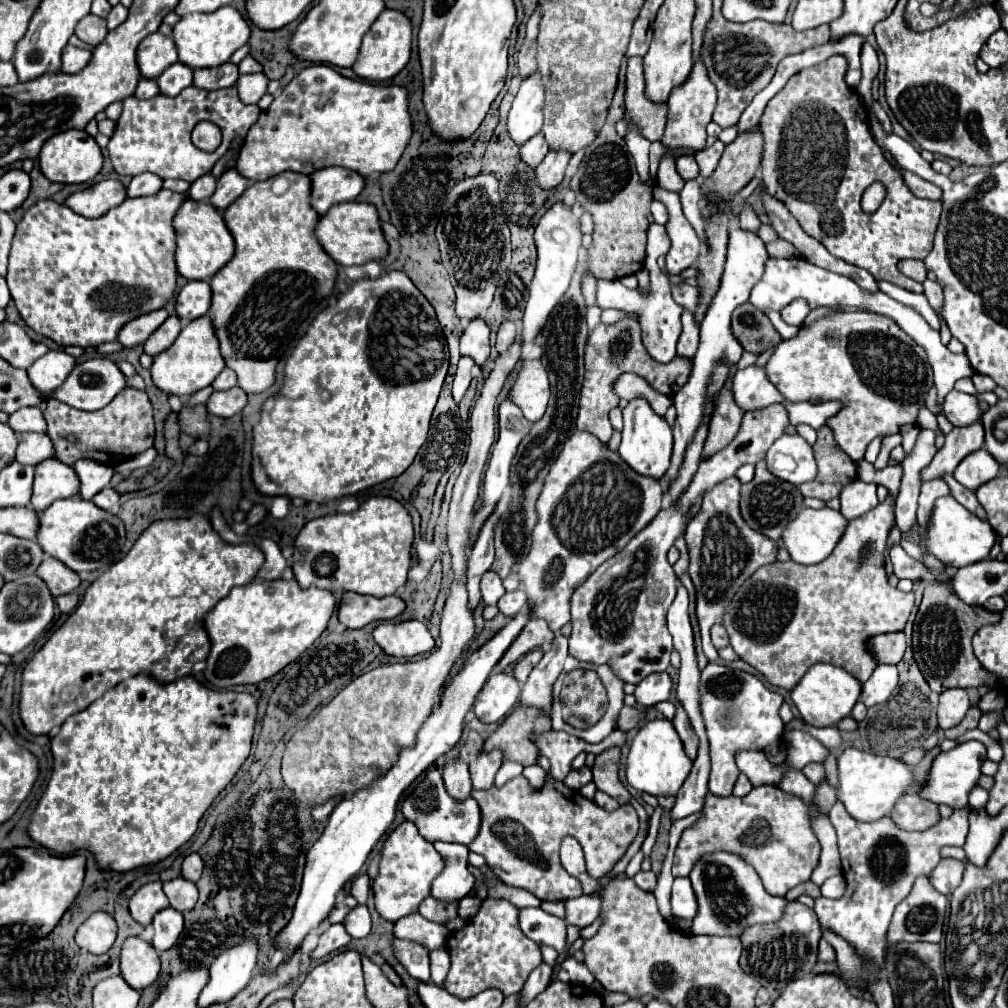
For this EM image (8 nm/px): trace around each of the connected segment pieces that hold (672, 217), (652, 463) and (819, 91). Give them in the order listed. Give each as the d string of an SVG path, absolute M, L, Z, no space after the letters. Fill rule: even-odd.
M655 186L653 198L663 202L669 212L669 220L665 224L665 230L671 238L671 250L667 252L667 272L681 274L685 268L695 264L701 246L699 238L681 210L681 198L677 192L669 192Z
M633 398L627 408L623 408L623 440L619 446L619 456L639 474L661 478L669 468L671 448L673 448L673 434L671 426L663 416L657 416L645 398Z
M831 56L829 60L821 62L821 66L813 66L813 70L801 70L795 74L787 86L773 96L773 102L765 108L761 118L761 128L765 136L765 150L763 150L763 186L769 188L773 198L785 202L789 212L797 218L801 228L821 240L821 244L851 262L853 266L861 266L871 272L877 280L887 280L895 286L901 286L909 292L923 292L923 286L897 270L897 262L903 258L923 260L933 248L933 236L941 216L941 202L931 202L917 198L911 194L909 186L905 184L901 172L893 168L893 164L883 156L881 148L873 142L867 124L867 112L859 108L857 92L847 86L845 82L847 60L843 56ZM881 182L885 186L885 200L881 202L879 210L873 214L865 214L859 206L861 196L867 186Z

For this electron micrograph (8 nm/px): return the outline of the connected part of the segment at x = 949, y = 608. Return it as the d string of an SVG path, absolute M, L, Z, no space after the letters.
M933 582L923 592L923 602L917 610L913 624L913 652L915 662L929 682L933 692L943 692L949 688L969 688L969 686L995 686L997 678L983 670L977 656L971 652L973 634L985 626L999 622L999 612L989 612L981 606L969 606L957 598L957 594L943 582Z

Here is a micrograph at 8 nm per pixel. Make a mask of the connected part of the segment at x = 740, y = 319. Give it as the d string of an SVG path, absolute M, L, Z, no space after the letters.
M745 302L733 312L731 328L741 346L755 354L761 354L769 346L777 346L781 340L779 332L775 330L767 314L753 308L749 302Z

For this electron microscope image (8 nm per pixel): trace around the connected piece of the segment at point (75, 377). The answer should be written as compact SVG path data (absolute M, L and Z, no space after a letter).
M91 358L77 364L51 398L79 410L99 410L105 408L125 386L127 380L115 362L107 358Z

